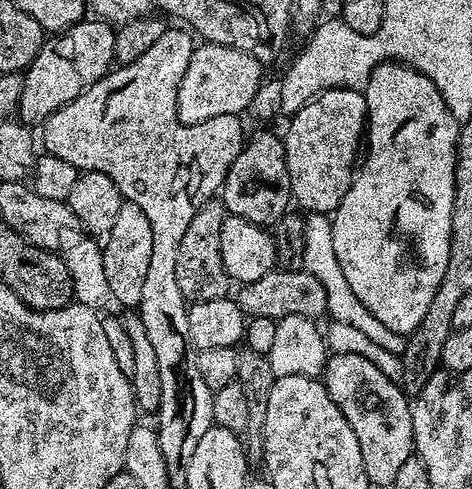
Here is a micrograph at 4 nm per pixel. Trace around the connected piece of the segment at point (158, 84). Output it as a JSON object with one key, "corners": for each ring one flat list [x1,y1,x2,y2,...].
{"corners":[[173,26,167,27,166,32,160,34,160,38,156,38,156,43,153,46,148,46,148,50,134,64,124,64,115,67,107,72,105,76,100,77,87,92,80,93,71,104,65,104,60,110,53,112,41,125,42,136,40,132,41,147,43,144,46,147,43,149,49,155,56,158,64,158,64,162,72,162,72,166,76,166,82,172,108,174,108,178,112,178,112,182,116,182,123,201,140,206,144,210,144,214,148,214,148,222,152,222,152,230,154,231,154,237,152,238,152,263,148,265,148,278,144,282,144,298,138,303,137,311,144,322,144,330,148,330,148,339,152,341,152,350,156,350,157,361,160,362,162,405,156,418,158,419,156,431,160,448,166,460,178,460,178,418,184,412,184,408,188,406,188,398,194,398,194,396,190,396,190,392,196,390,196,388,188,388,188,382,200,378,200,366,198,365,199,349,194,347,188,332,188,302,184,298,184,294,180,294,180,286,176,283,176,250,180,250,180,242,183,240,189,224,192,223,192,218,196,218,196,214,209,200,215,199,219,195,222,184,225,182,226,175,230,169,230,161,238,157,244,143,241,119,238,116,217,116,216,118,208,118,208,122,200,122,199,124,181,124,178,121,178,87,184,78,184,72,188,70,188,62,192,62,192,54,196,47,195,37,189,31,183,30,181,27,178,28,173,28]]}

